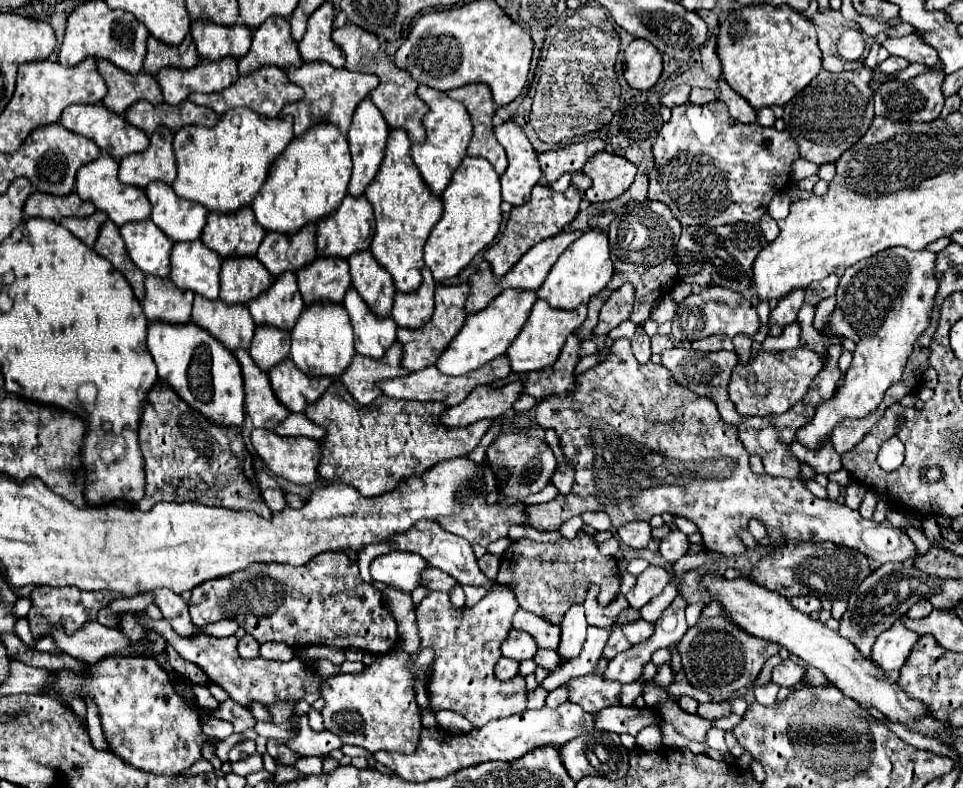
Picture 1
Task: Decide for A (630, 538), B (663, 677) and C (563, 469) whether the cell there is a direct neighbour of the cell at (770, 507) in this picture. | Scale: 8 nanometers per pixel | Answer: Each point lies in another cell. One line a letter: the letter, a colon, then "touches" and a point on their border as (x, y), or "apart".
A: touches (630, 522)
B: apart
C: touches (574, 477)

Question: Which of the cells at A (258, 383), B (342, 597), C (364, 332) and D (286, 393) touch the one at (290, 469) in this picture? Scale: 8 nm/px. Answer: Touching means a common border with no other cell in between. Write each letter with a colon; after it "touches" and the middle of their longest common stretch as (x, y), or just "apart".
A: touches (265, 429)
B: apart
C: apart
D: apart

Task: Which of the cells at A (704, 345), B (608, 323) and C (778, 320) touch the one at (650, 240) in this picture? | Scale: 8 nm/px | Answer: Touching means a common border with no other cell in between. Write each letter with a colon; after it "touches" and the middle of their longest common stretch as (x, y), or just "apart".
A: apart
B: touches (634, 292)
C: apart

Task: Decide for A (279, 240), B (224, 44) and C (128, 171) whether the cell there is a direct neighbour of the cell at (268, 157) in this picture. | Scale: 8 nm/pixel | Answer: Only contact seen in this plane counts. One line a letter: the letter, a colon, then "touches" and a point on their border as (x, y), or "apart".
A: apart
B: apart
C: touches (175, 160)

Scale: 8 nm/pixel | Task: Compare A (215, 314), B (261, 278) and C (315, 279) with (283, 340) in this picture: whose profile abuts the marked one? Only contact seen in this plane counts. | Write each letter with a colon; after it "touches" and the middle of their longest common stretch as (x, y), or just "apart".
A: touches (252, 338)
B: apart
C: apart

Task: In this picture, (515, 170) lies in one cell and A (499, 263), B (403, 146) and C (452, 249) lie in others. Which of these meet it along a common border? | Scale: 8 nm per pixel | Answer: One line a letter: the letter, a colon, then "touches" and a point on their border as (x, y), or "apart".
A: touches (529, 197)
B: apart
C: touches (500, 188)

